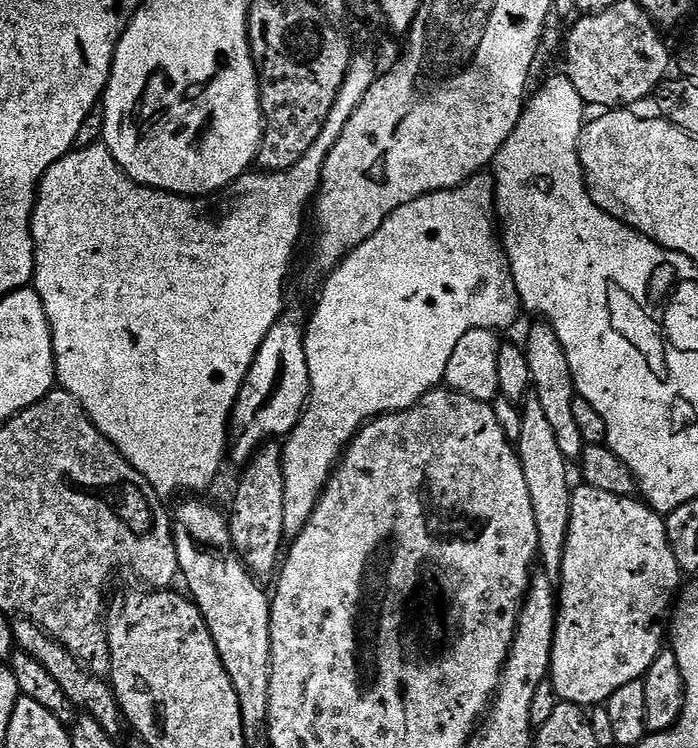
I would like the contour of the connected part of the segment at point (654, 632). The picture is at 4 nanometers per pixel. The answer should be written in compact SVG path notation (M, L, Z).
M581 483L572 488L572 509L570 510L570 526L568 527L568 537L566 546L562 554L562 566L558 577L558 607L556 610L556 624L552 629L552 663L550 665L550 683L556 691L557 701L566 704L588 704L603 705L621 686L626 686L626 682L643 680L644 675L650 670L654 658L666 644L666 621L674 607L674 601L681 591L682 573L678 566L678 558L674 558L674 550L668 541L665 517L661 513L654 511L644 503L643 499L630 496L619 496L618 494L606 494L606 490L594 490L594 486Z

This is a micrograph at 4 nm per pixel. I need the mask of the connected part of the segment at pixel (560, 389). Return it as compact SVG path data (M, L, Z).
M536 323L540 324L534 325L529 330L528 341L523 341L522 344L524 356L530 362L534 395L538 398L538 402L542 402L546 419L558 437L558 447L561 448L562 454L569 458L583 457L586 445L578 430L578 424L574 422L574 402L578 397L576 383L570 374L570 362L566 362L566 350L562 342L558 342L558 334L554 334L551 324Z

